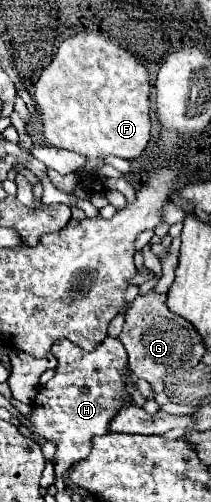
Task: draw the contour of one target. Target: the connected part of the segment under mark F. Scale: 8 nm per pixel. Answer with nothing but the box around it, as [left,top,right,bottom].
[34,30,150,166]

